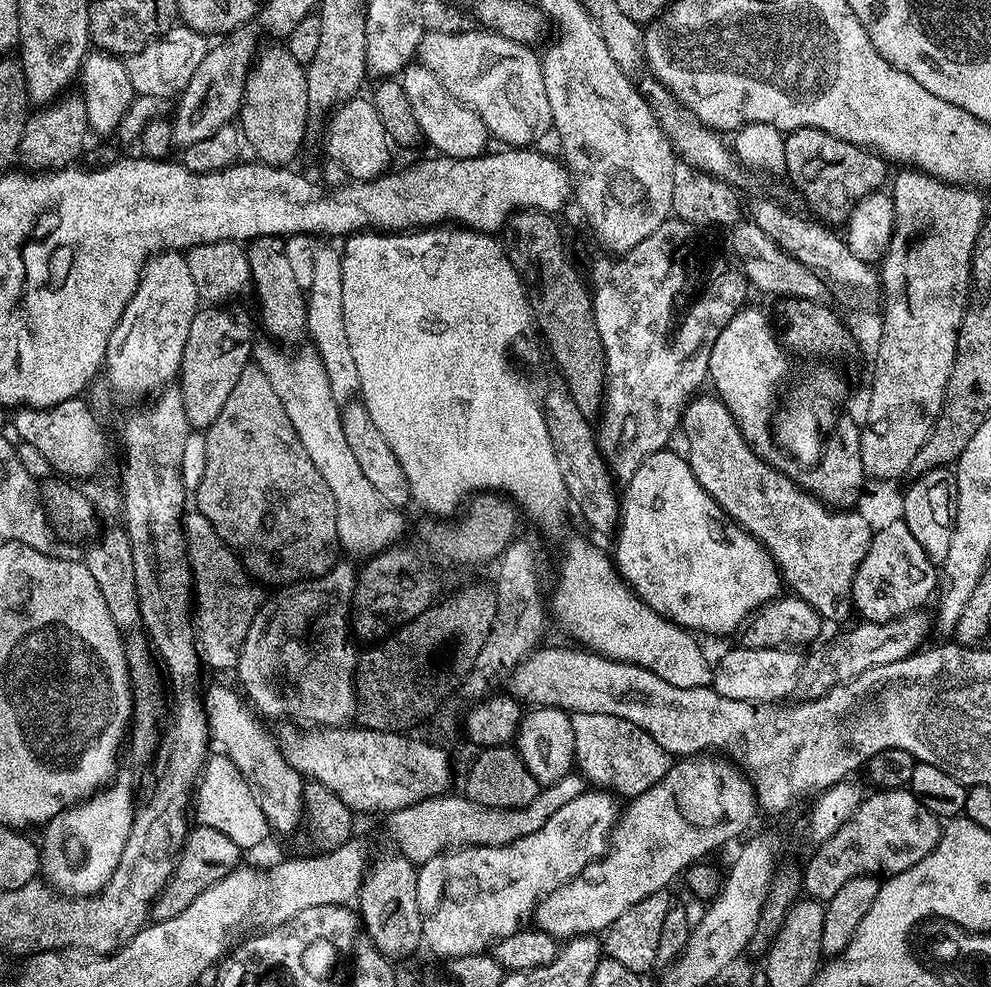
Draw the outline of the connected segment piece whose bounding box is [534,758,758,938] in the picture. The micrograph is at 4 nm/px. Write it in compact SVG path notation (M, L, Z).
M684 758L673 763L659 782L640 796L633 796L627 801L628 809L619 813L604 859L589 866L582 873L583 878L572 880L548 893L537 905L534 921L539 931L549 932L557 938L603 933L617 918L626 914L630 906L642 902L642 898L650 894L665 891L669 887L667 884L675 876L677 879L691 864L711 857L708 855L715 848L730 843L735 836L745 835L743 832L751 826L752 819L758 816L756 793L751 783L739 771L731 772L712 760L703 760L697 762L692 758Z

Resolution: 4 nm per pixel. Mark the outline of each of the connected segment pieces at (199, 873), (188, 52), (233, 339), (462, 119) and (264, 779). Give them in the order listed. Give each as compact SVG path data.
M203 826L193 827L184 840L184 847L178 853L178 863L173 867L172 877L152 902L151 919L165 920L182 914L182 910L186 910L186 906L190 906L190 902L194 902L194 898L202 894L202 890L214 886L214 882L226 878L226 874L241 867L240 856L241 848L230 842L221 832Z
M174 26L157 40L151 40L141 52L127 57L126 63L132 90L136 96L179 97L190 82L190 74L198 70L202 58L206 58L210 47L209 37L192 28Z
M204 306L190 322L190 338L182 354L178 387L186 406L186 418L196 430L207 430L222 414L230 390L242 378L242 370L253 359L252 332L236 316L231 316L224 306Z
M413 62L400 73L398 79L406 102L410 104L410 110L420 127L421 137L425 141L429 140L437 148L435 151L439 155L474 158L489 147L487 144L488 140L490 141L490 133L482 118L478 118L478 114L466 105L459 104L446 90L446 86L442 86L434 70L430 70L425 64Z
M212 684L208 688L208 704L206 700L203 710L208 717L211 743L220 747L217 749L230 762L234 762L236 769L252 785L264 817L268 819L269 829L273 833L292 832L302 824L305 777L294 770L294 766L290 766L290 762L284 757L283 747L259 724L261 721L257 713L245 703L241 693L233 688L227 688L224 684Z

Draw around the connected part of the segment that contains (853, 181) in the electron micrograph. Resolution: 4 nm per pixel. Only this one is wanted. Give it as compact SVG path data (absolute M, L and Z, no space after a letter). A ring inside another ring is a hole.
M799 128L787 133L786 166L784 172L792 179L792 184L804 195L809 206L821 216L825 225L843 225L852 213L852 207L871 192L881 191L889 183L889 161L883 156L857 144L842 142L820 128Z

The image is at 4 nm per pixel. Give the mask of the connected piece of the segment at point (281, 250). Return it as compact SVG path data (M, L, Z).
M256 236L247 241L246 251L252 284L256 288L257 298L260 299L260 318L264 322L265 330L274 339L281 340L276 341L281 345L296 344L300 339L305 339L308 327L306 290L298 286L298 278L294 278L285 241L279 236Z

